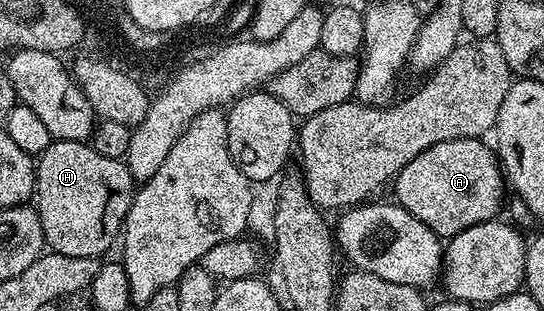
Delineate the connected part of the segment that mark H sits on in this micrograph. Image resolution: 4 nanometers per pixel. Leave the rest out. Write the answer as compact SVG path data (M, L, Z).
M52 140L47 146L47 150L43 150L40 156L36 157L35 160L35 207L41 219L46 245L48 245L52 251L58 252L59 254L67 254L75 258L83 258L84 256L104 257L104 252L107 251L116 240L118 243L119 237L122 235L129 208L133 205L134 191L135 181L128 172L128 166L125 164L124 159L103 158L103 154L96 152L92 143L84 140Z

